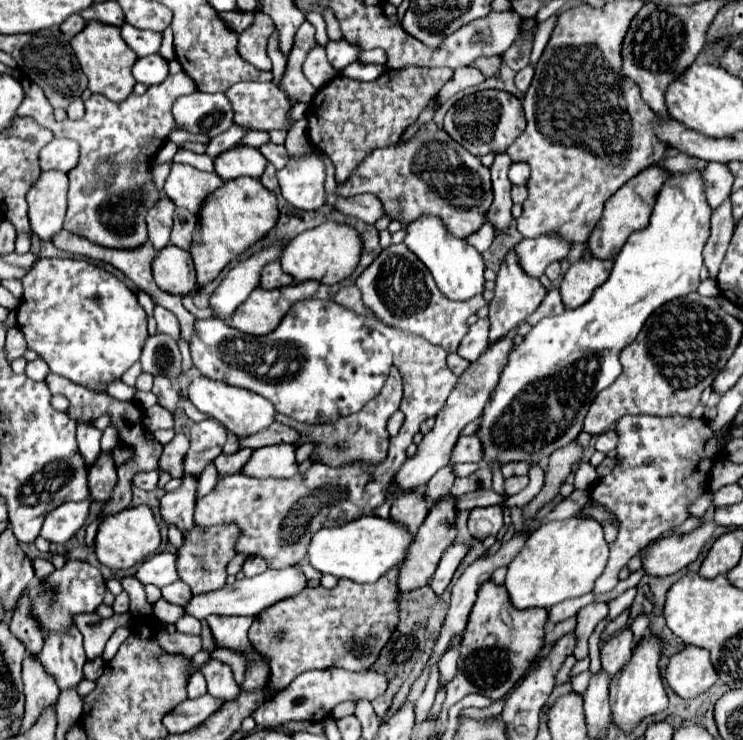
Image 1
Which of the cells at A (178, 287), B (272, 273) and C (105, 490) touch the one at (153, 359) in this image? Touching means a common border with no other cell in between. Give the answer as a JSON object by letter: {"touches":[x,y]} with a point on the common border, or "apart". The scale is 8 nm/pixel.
{"A":"apart","B":"apart","C":"apart"}

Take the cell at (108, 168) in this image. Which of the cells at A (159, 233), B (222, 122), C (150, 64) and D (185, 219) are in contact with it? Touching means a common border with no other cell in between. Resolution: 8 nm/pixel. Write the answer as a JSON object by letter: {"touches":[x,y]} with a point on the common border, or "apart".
{"A":{"touches":[146,215]},"B":{"touches":[172,107]},"C":{"touches":[159,82]},"D":"apart"}

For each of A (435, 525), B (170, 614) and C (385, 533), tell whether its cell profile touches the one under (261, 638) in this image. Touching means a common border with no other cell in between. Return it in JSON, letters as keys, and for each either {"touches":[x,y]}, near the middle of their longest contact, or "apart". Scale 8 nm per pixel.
{"A":{"touches":[398,581]},"B":"apart","C":{"touches":[367,582]}}

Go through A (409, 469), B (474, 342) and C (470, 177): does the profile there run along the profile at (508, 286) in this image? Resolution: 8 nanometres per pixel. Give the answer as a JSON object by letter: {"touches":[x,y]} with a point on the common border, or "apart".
{"A":{"touches":[501,337]},"B":{"touches":[489,331]},"C":"apart"}

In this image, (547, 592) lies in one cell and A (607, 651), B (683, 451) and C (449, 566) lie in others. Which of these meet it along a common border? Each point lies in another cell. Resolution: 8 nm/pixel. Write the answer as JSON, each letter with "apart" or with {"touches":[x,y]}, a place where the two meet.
{"A":"apart","B":{"touches":[605,567]},"C":"apart"}

